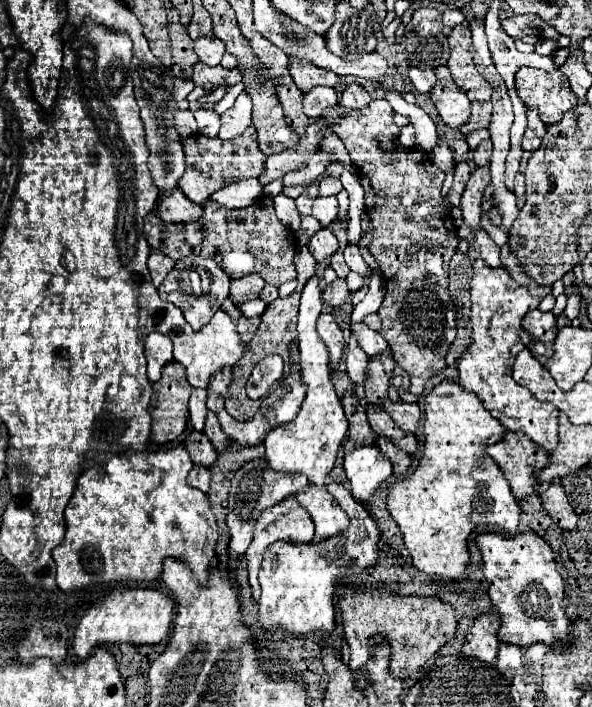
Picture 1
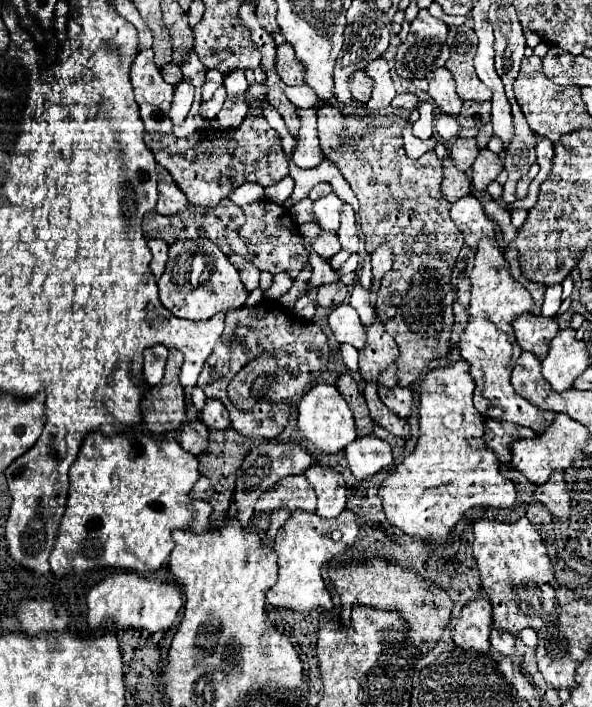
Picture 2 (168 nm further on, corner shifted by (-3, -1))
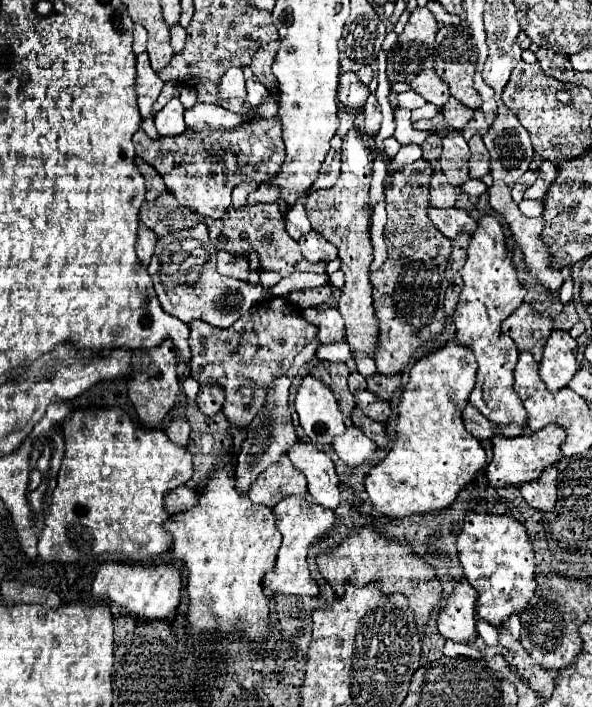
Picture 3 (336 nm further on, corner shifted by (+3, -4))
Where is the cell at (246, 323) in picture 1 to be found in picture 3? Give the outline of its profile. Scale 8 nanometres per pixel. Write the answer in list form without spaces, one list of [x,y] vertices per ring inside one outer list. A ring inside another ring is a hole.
[[[283,298],[257,302],[229,328],[215,328],[201,320],[191,322],[189,328],[193,350],[191,376],[203,386],[217,384],[225,390],[223,414],[237,428],[247,428],[253,422],[253,416],[263,408],[267,390],[317,336],[317,328],[303,320],[301,310]]]

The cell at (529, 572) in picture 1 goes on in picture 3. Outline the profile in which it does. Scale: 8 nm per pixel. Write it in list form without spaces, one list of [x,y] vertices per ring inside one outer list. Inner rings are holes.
[[[467,512],[463,530],[457,538],[457,552],[459,552],[465,578],[477,590],[479,618],[483,618],[493,626],[501,626],[511,614],[517,614],[521,618],[525,616],[525,612],[529,612],[529,606],[533,606],[533,596],[537,596],[537,582],[535,582],[535,560],[533,560],[531,540],[521,522],[517,522],[513,516],[507,516],[507,514],[495,516],[495,514]]]

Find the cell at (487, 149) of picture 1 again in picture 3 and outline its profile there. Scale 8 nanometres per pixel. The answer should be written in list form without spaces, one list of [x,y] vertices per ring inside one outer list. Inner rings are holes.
[[[477,110],[477,112],[475,112],[475,116],[473,116],[473,120],[471,120],[471,122],[469,122],[461,132],[463,132],[463,136],[469,140],[473,134],[481,134],[481,136],[483,136],[487,128],[489,128],[489,126],[485,124],[483,112],[481,112],[481,110]]]

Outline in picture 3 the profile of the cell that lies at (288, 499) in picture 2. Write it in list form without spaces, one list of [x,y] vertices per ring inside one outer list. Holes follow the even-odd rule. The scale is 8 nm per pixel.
[[[283,456],[277,464],[269,466],[253,484],[247,494],[251,502],[265,504],[267,508],[275,508],[287,496],[307,496],[307,480],[297,472],[287,456]]]

